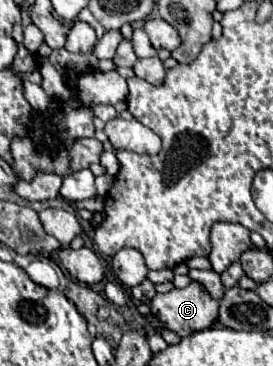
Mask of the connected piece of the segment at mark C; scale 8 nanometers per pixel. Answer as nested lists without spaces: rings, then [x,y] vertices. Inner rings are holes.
[[[191,281],[185,289],[173,289],[169,293],[157,293],[151,301],[151,313],[159,315],[159,319],[163,323],[167,323],[167,327],[171,331],[175,331],[179,337],[187,337],[195,331],[209,329],[217,321],[217,317],[219,317],[219,299],[211,297],[201,283]]]

